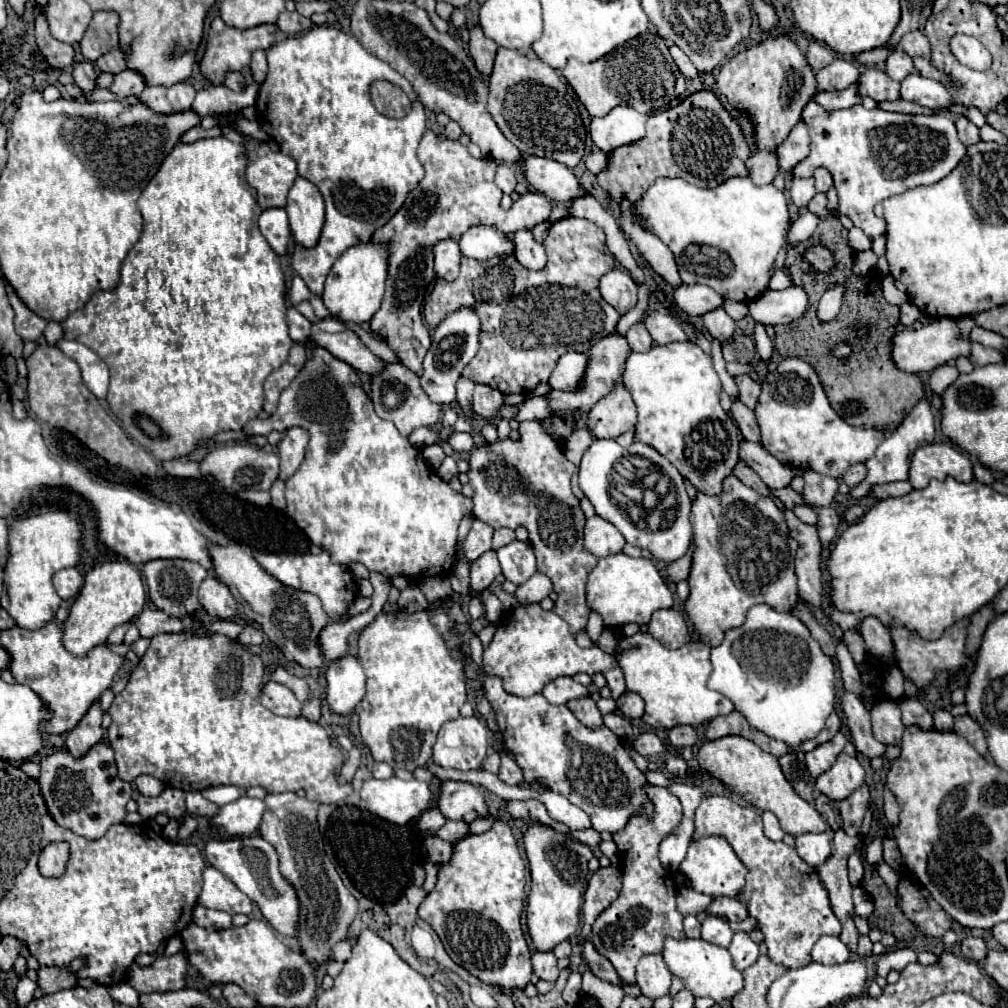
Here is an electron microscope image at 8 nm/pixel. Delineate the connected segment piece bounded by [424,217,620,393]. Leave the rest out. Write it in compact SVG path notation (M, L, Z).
M560 219L552 223L548 231L548 239L544 241L544 249L548 255L548 265L542 271L530 271L518 263L514 255L506 255L500 259L488 259L488 261L476 261L464 257L460 275L456 281L444 281L438 279L432 293L428 295L424 303L424 319L434 329L448 313L460 309L462 305L476 307L482 325L484 335L480 337L480 351L476 357L466 365L462 371L464 377L468 377L474 383L490 385L502 393L530 393L538 383L546 383L552 369L556 367L558 359L564 353L586 353L598 339L610 335L616 329L616 323L620 319L620 313L608 305L606 301L600 301L598 293L598 281L602 275L606 275L610 269L614 269L614 255L606 247L606 235L602 227L588 219Z

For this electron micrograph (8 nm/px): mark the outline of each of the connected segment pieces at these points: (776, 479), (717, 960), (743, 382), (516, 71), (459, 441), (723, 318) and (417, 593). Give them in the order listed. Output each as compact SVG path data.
M744 441L740 445L740 459L744 459L770 489L784 489L792 481L792 469L780 463L758 443Z
M666 939L662 955L672 975L680 977L686 989L690 989L696 997L712 997L716 1003L720 1003L732 999L736 993L744 989L742 971L734 967L734 959L724 947L706 943L704 939Z
M740 375L736 377L736 383L738 383L738 389L740 389L740 401L750 409L754 411L756 403L758 403L758 397L760 397L760 385L754 383L750 377L746 375Z
M498 49L494 69L490 75L488 111L506 139L510 139L522 153L554 159L568 169L574 169L586 143L586 129L578 113L578 105L568 93L566 83L536 55L522 55L512 49Z
M454 433L448 441L458 453L468 453L474 447L474 439L470 433Z
M718 307L718 309L704 313L702 321L704 321L704 327L708 329L708 333L712 337L716 337L718 341L730 339L736 331L736 321L724 311L724 307Z
M408 585L408 587L400 593L398 605L400 605L402 609L406 609L408 613L414 613L414 611L426 609L426 607L428 607L428 601L426 601L426 597L422 595L422 591L418 589L418 585Z

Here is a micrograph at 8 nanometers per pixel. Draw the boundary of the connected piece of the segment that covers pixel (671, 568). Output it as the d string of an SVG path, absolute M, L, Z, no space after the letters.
M692 539L688 553L686 553L682 559L678 559L678 561L674 561L674 563L668 565L668 575L670 575L672 581L678 583L678 581L682 581L682 579L688 579L690 567L692 567L692 554L694 549L695 544Z

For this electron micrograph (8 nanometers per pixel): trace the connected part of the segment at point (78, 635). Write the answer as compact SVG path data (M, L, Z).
M106 561L92 567L84 577L84 587L76 597L64 623L64 647L74 655L86 655L92 647L104 643L116 625L132 621L142 613L146 591L140 571L130 561Z

